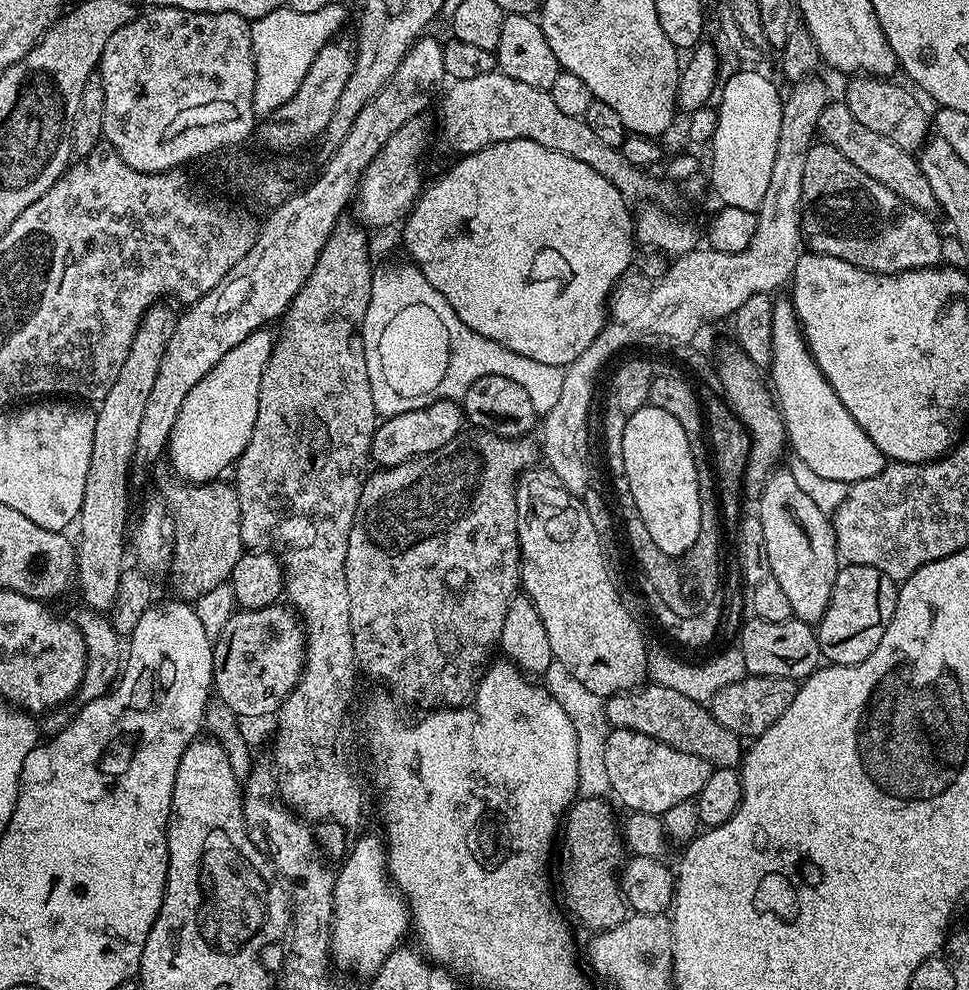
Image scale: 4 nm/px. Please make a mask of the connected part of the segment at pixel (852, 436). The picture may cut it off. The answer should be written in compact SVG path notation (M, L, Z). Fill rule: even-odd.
M777 303L774 308L776 314L776 339L774 341L774 369L776 368L776 388L774 384L774 399L782 409L784 429L788 432L790 448L795 455L802 458L810 466L810 470L817 472L821 478L841 480L846 485L853 485L858 480L874 478L885 466L885 457L881 456L878 446L870 442L870 434L862 430L849 416L846 406L832 392L830 382L816 368L812 353L808 350L808 343L804 332L800 329L800 319L792 311L791 303Z

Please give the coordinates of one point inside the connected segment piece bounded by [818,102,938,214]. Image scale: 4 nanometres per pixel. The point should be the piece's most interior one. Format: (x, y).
(874, 154)

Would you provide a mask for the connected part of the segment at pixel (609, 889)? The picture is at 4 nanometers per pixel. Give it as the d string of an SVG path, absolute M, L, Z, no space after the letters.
M591 796L577 799L565 813L560 834L561 839L564 838L564 853L560 856L564 863L560 868L560 884L558 880L559 891L560 888L564 891L562 904L566 912L568 907L567 915L573 921L576 919L582 927L589 928L592 934L618 926L630 912L618 875L626 856L625 842L618 831L618 820L616 824L616 816L607 802L607 799Z

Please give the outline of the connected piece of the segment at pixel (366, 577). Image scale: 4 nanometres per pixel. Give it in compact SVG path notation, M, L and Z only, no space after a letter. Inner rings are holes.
M465 430L442 450L434 450L429 456L419 456L402 462L393 468L380 468L369 475L362 486L362 498L350 526L350 538L346 546L346 590L350 590L350 626L352 645L356 651L359 671L388 684L388 688L400 700L417 704L420 710L456 710L473 699L476 687L484 677L492 648L499 645L502 622L506 622L506 610L520 588L520 543L516 533L516 482L521 472L528 471L538 460L538 448L531 439L511 440L493 432Z

